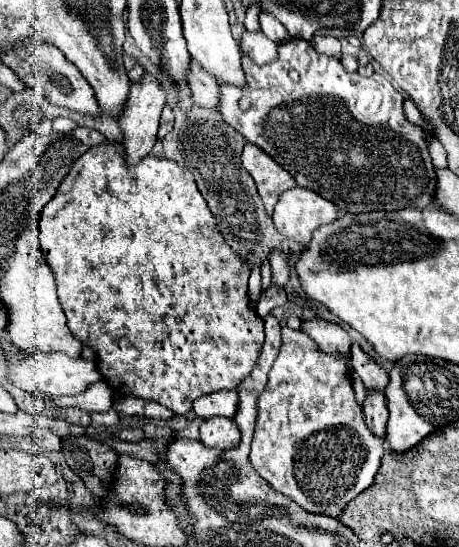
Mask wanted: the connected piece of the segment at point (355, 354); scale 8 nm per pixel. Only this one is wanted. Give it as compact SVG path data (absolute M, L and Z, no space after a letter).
M357 343L351 347L351 367L361 377L367 391L383 391L387 387L387 371L375 363Z

